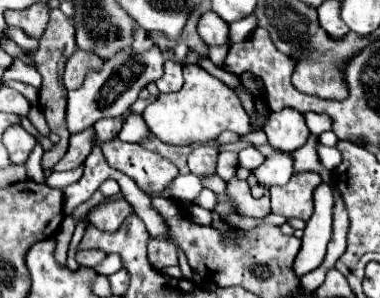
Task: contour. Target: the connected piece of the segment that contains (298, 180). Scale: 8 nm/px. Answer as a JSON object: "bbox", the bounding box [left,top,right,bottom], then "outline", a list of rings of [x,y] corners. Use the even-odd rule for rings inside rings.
{"bbox":[270,173,322,221],"outline":[[[294,173],[284,186],[270,188],[272,213],[308,221],[313,214],[313,192],[322,183],[316,173]]]}

